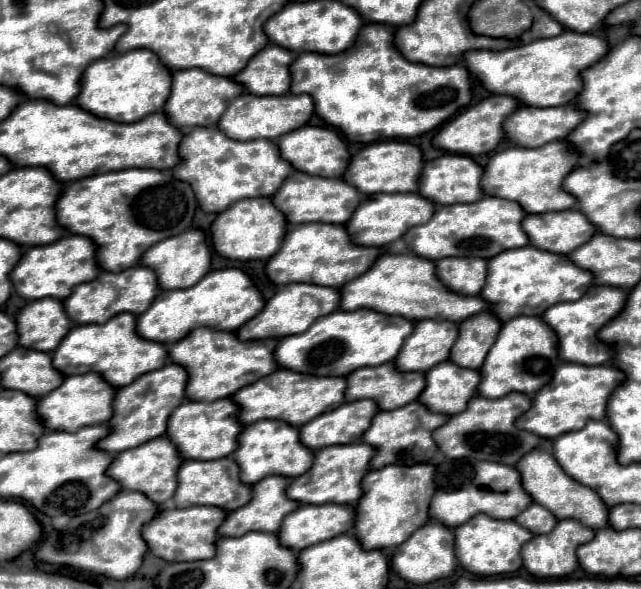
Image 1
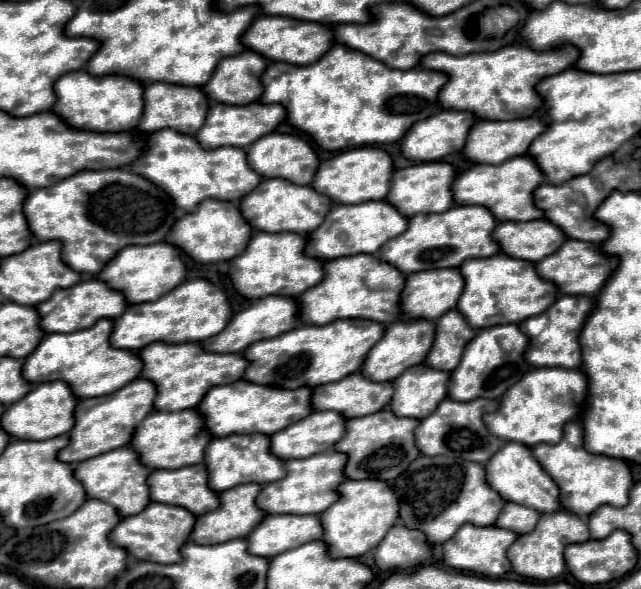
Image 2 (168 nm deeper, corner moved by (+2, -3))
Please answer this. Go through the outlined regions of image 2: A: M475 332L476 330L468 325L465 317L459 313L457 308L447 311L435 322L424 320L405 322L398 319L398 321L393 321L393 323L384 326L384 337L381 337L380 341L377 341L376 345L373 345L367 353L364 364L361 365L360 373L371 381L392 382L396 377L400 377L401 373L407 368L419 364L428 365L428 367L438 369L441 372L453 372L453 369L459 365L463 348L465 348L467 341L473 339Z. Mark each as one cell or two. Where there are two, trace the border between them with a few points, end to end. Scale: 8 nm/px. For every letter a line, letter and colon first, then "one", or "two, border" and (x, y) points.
A: two, border (434, 322), (435, 332), (432, 345), (424, 357), (424, 363)

